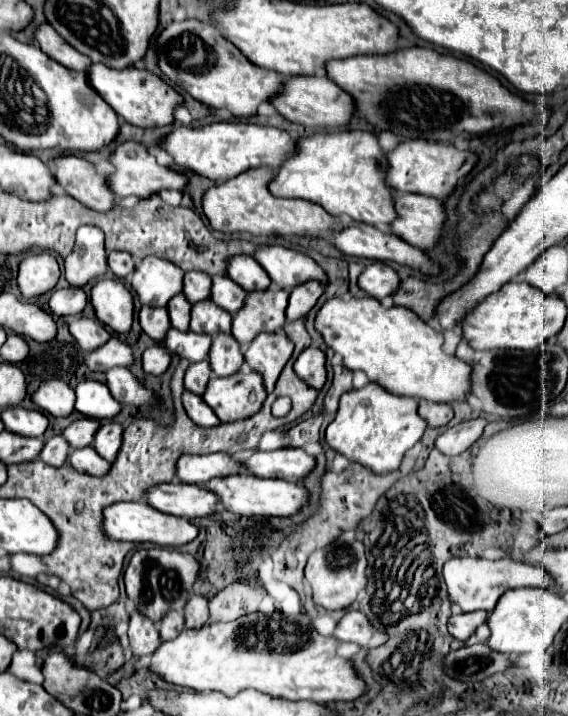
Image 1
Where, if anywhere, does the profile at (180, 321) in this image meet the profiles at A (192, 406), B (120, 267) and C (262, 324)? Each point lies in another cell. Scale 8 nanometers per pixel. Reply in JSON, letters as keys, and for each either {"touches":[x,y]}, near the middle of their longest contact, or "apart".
{"A":"apart","B":"apart","C":"apart"}

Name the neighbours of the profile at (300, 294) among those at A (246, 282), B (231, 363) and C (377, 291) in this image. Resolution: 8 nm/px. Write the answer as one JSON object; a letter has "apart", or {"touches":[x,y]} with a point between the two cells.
{"A":"apart","B":"apart","C":"apart"}

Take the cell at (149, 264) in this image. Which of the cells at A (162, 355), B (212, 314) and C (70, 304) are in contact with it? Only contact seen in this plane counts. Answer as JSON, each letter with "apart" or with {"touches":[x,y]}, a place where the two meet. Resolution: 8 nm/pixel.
{"A":"apart","B":"apart","C":"apart"}

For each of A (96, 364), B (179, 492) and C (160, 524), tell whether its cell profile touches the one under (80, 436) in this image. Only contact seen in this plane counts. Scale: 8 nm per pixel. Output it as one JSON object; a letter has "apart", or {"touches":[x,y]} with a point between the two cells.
{"A":"apart","B":"apart","C":"apart"}

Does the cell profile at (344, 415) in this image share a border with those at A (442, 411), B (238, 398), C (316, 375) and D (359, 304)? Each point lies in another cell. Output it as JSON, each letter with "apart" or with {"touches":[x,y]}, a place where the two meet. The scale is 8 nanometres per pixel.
{"A":{"touches":[420,414]},"B":"apart","C":"apart","D":{"touches":[392,392]}}

